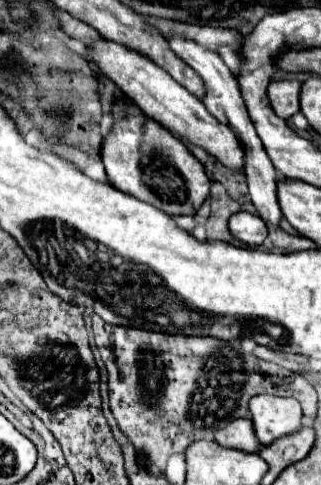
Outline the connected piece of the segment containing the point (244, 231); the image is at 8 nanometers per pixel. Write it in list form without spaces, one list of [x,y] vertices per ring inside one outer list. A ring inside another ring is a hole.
[[[236,212],[230,216],[228,228],[234,238],[238,238],[246,246],[260,246],[266,236],[268,228],[260,216],[248,214],[248,212]]]

